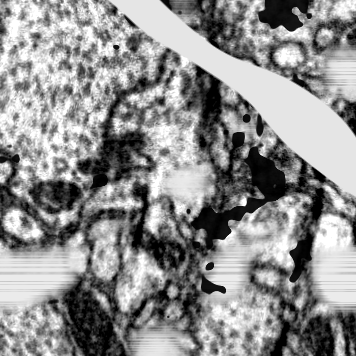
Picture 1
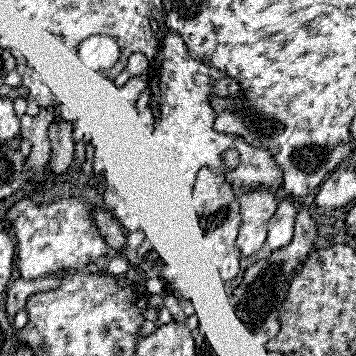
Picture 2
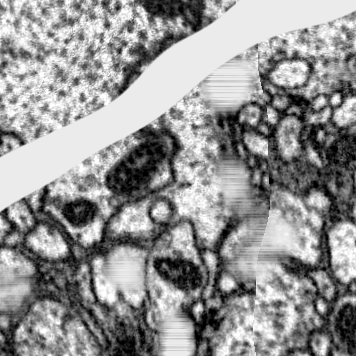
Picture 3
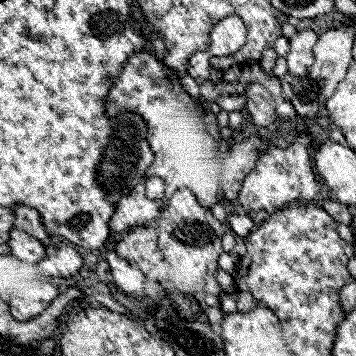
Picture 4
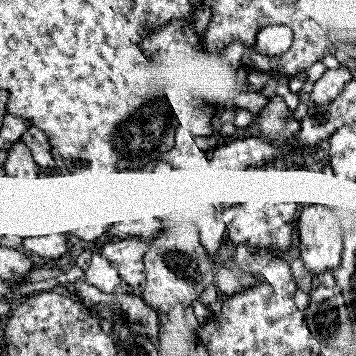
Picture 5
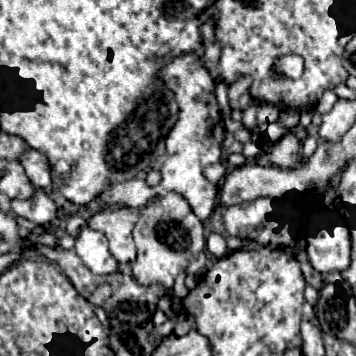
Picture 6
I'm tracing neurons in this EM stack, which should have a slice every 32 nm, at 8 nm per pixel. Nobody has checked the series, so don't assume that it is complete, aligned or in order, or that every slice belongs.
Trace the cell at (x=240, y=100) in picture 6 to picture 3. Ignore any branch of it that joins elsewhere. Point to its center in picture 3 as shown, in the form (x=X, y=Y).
(x=250, y=116)

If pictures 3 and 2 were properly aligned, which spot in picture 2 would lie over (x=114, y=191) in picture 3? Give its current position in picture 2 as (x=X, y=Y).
(x=276, y=139)

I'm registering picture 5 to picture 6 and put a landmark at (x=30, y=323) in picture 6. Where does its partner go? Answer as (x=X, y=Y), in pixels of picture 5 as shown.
(x=41, y=354)

